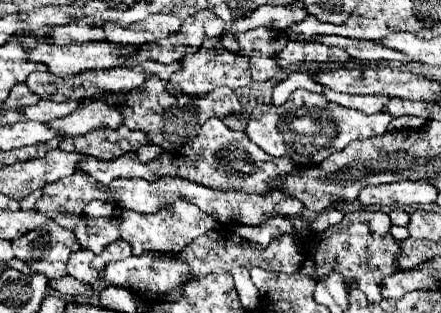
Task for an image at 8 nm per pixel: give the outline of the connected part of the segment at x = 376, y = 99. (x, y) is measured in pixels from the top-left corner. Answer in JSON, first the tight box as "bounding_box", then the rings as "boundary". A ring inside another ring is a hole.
{"bounding_box":[351,95,387,115],"boundary":[[[351,95],[351,109],[359,109],[367,115],[381,113],[387,105],[387,95]]]}

